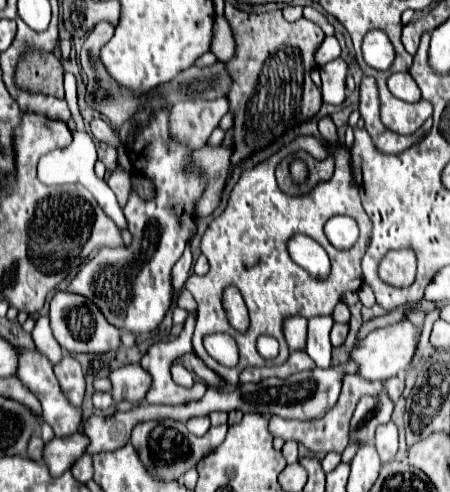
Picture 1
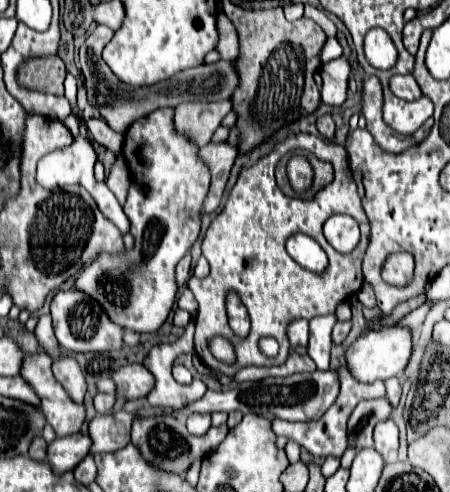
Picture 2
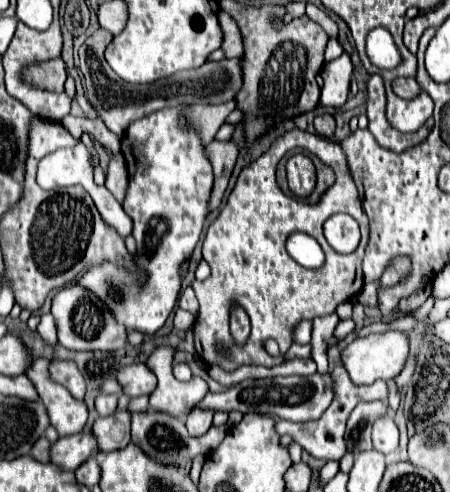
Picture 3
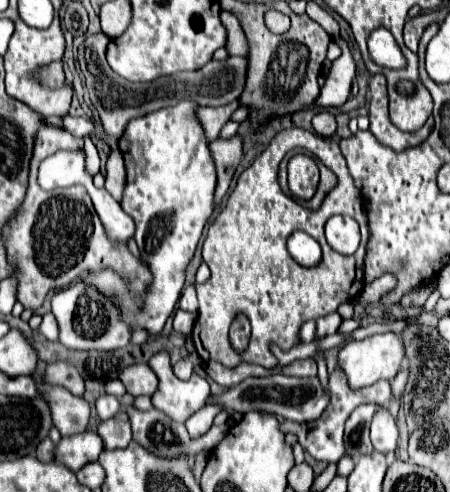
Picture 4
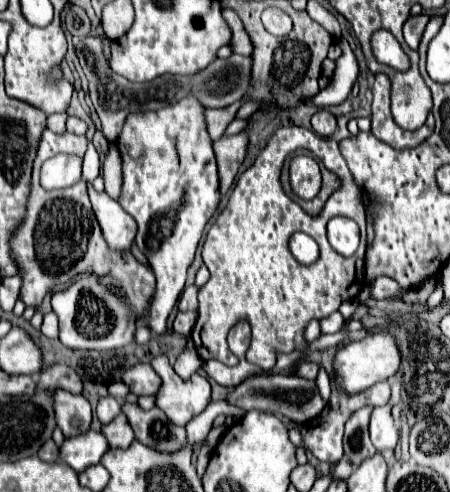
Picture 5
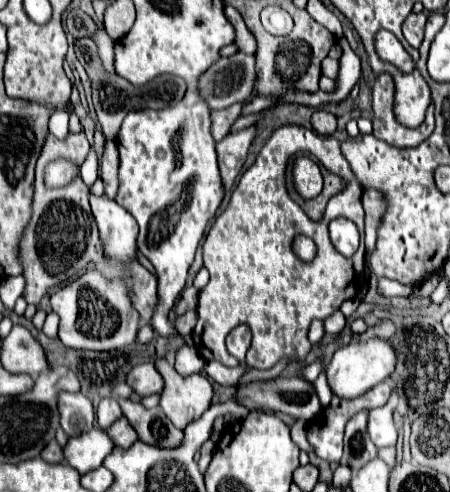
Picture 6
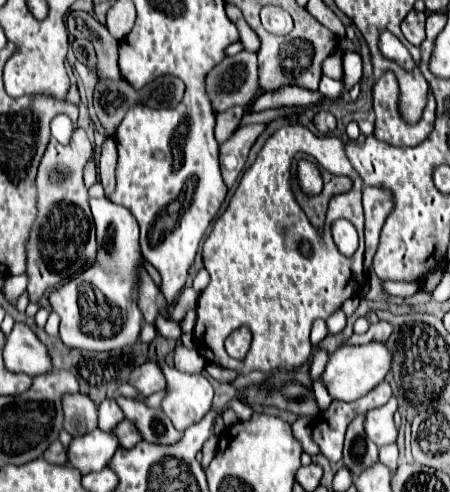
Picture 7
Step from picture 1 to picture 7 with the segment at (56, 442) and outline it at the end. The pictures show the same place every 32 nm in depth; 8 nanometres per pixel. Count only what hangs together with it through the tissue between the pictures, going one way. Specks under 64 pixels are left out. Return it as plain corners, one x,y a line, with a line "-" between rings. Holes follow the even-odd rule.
96,428
84,436
72,438
68,446
68,462
82,474
96,472
100,468
106,468
116,448
116,436
110,436
110,432
100,432
100,428

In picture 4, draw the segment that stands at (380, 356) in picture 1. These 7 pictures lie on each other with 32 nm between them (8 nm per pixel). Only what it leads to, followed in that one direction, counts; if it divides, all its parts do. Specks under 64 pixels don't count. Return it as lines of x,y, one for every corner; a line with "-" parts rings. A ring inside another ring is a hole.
386,332
386,334
368,336
364,340
348,342
340,350
340,354
338,354
340,360
338,362
340,362
340,368
346,372
350,386
352,388
364,388
364,386
372,386
376,380
392,380
398,374
404,356
406,356
404,340
400,338
400,334

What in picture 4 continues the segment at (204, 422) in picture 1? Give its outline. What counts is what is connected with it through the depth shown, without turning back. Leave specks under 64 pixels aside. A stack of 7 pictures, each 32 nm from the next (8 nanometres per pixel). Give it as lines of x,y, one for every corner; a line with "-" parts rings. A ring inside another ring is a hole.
208,404
204,408
200,410
200,412
196,412
193,414
187,421
186,421
186,428
191,438
199,438
206,434
208,430
213,425
213,420
216,416
216,414
219,414
222,411
226,411
228,413
231,413
230,411
227,411
225,408
222,408
222,406

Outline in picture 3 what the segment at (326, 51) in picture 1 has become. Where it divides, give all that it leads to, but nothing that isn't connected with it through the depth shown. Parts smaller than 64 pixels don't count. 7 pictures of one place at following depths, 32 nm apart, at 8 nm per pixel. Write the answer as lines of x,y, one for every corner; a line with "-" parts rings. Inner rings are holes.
330,38
328,44
326,44
326,50
324,50
324,60
330,62
330,60
338,58
342,52
344,52
344,50
342,50
342,46
338,44
338,40
336,40
336,38

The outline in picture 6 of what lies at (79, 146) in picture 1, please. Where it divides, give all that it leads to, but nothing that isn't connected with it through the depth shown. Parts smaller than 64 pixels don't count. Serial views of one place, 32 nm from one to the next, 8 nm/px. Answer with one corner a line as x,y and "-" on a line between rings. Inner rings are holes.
64,158
48,162
44,168
44,184
48,186
64,186
76,176
78,176
78,164

